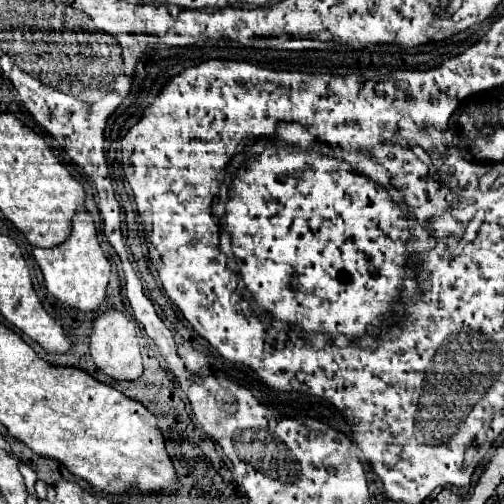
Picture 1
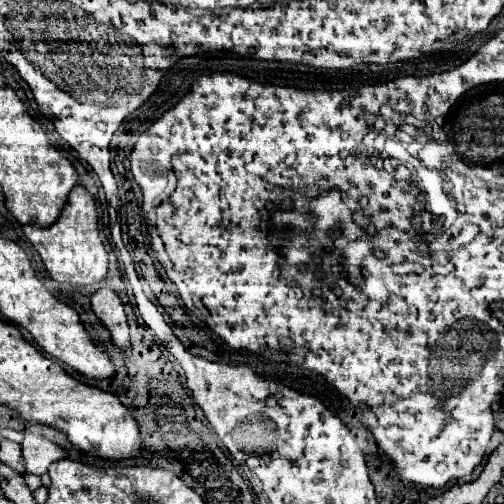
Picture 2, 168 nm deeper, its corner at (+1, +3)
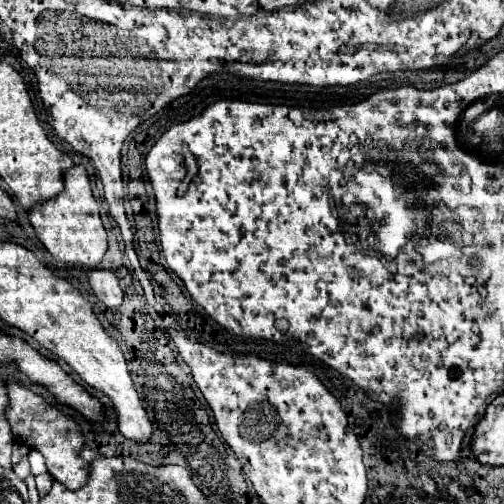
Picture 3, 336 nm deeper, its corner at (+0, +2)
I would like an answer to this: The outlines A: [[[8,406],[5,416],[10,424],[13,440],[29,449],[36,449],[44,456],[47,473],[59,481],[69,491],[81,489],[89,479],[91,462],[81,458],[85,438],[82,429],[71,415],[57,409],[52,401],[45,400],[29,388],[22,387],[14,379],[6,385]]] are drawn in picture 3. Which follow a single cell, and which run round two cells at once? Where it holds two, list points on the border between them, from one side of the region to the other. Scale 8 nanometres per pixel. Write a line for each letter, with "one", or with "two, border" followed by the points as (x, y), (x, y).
A: one

